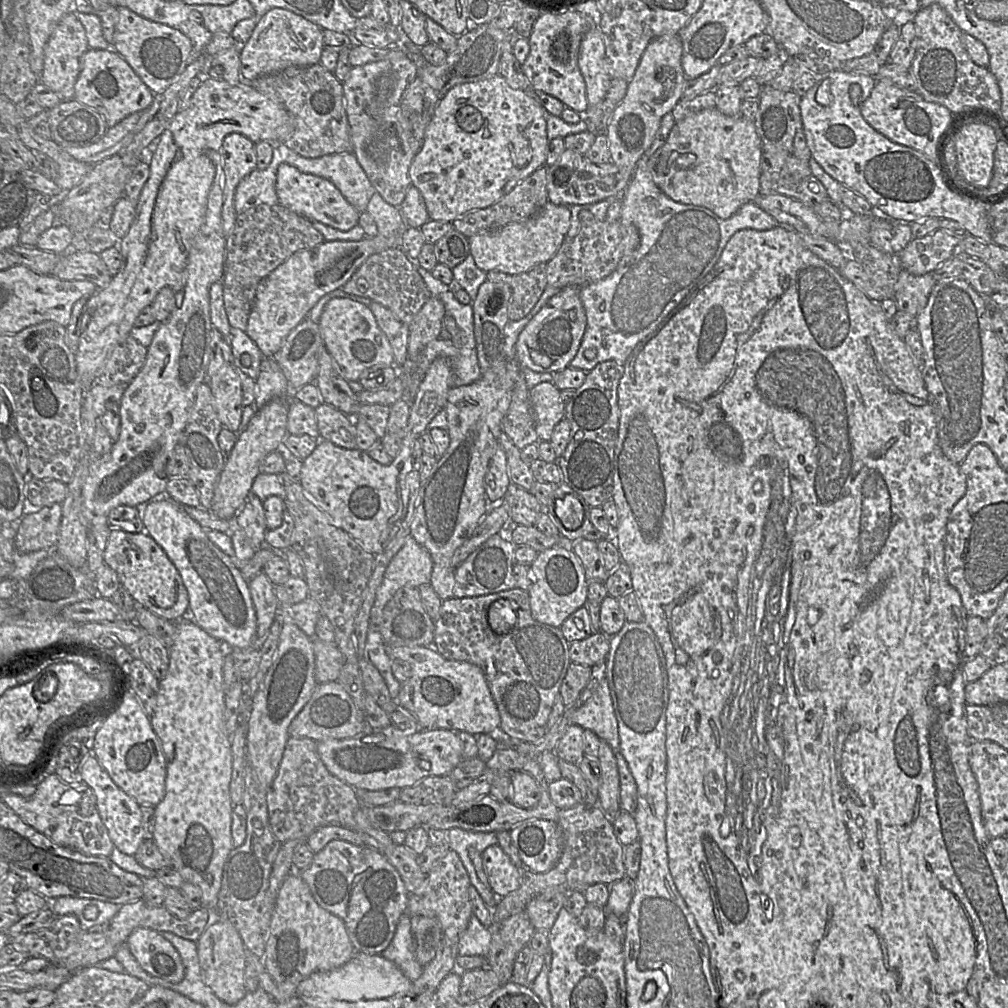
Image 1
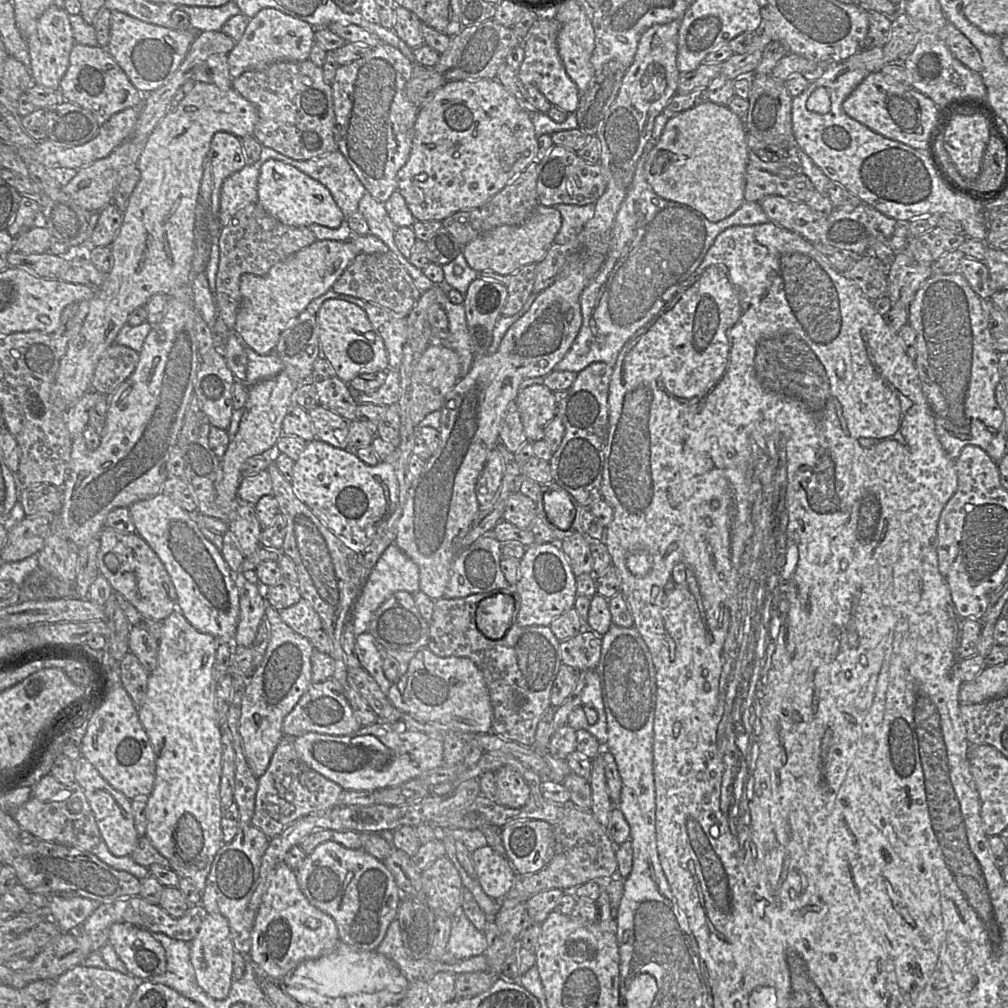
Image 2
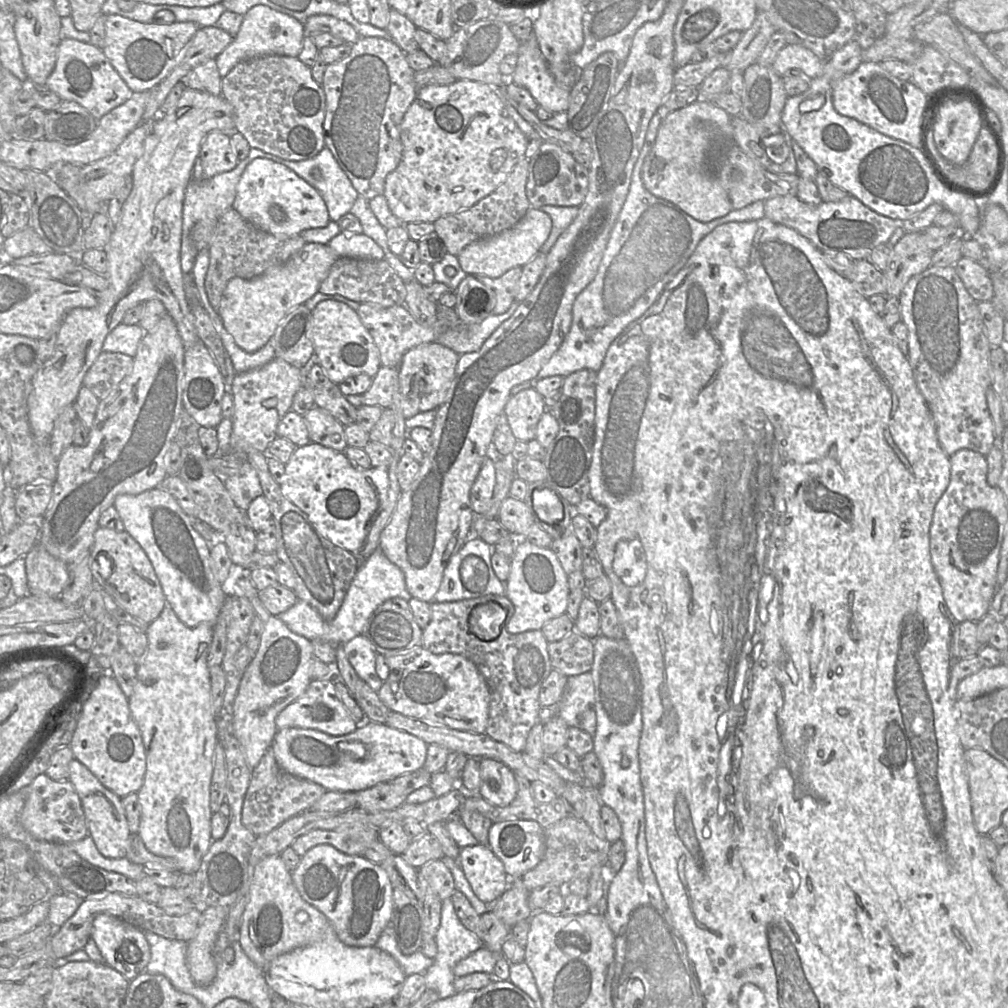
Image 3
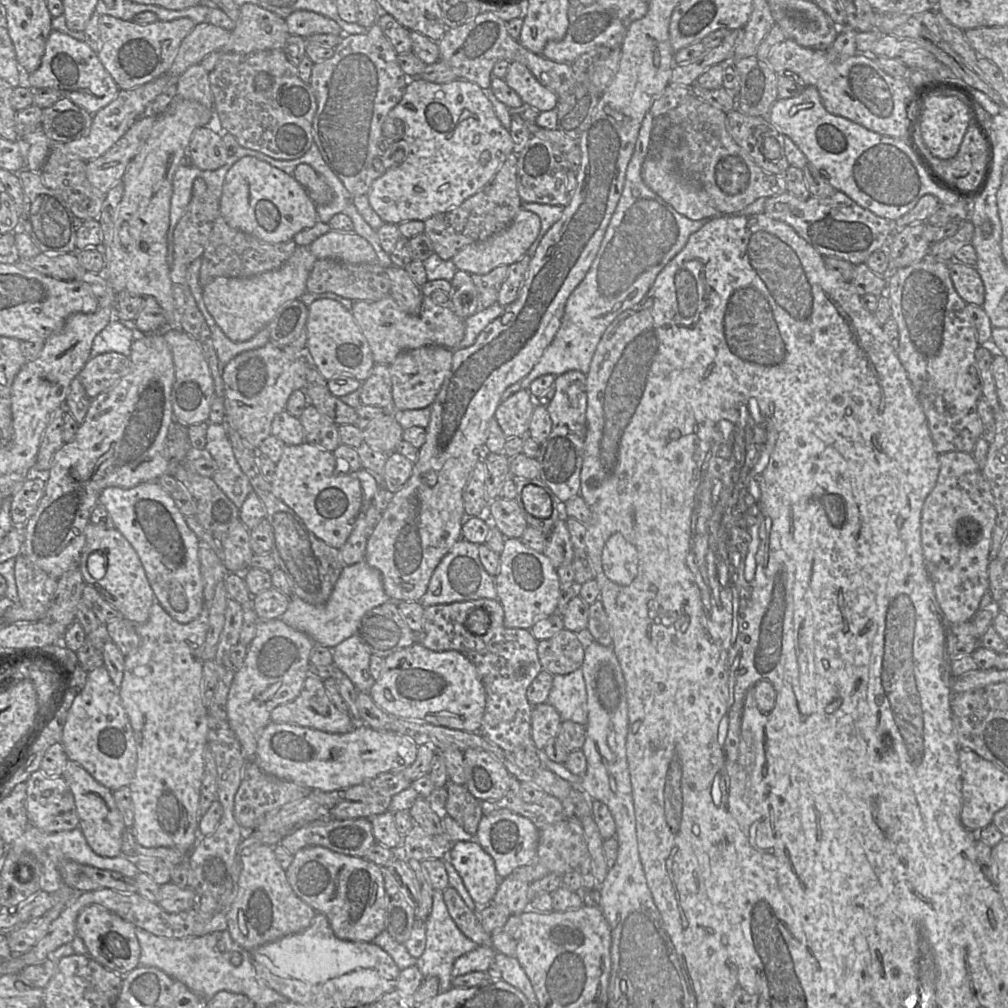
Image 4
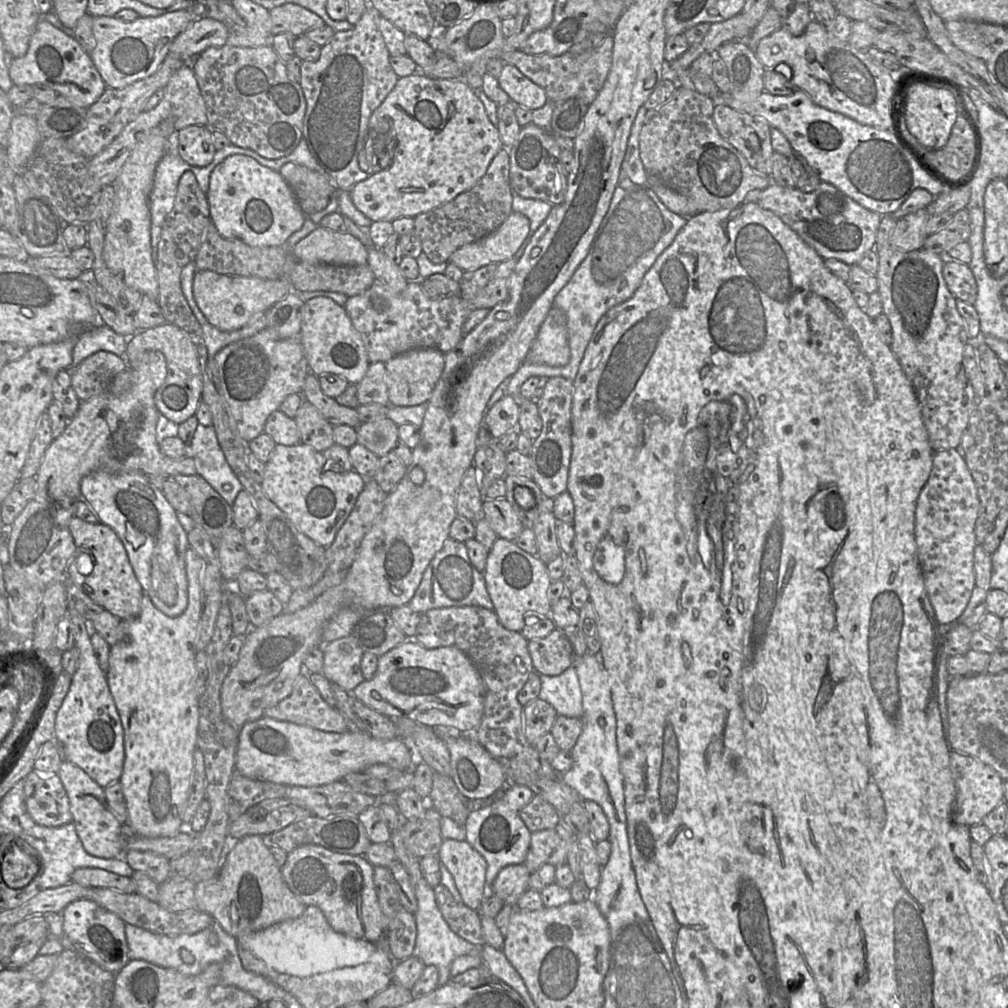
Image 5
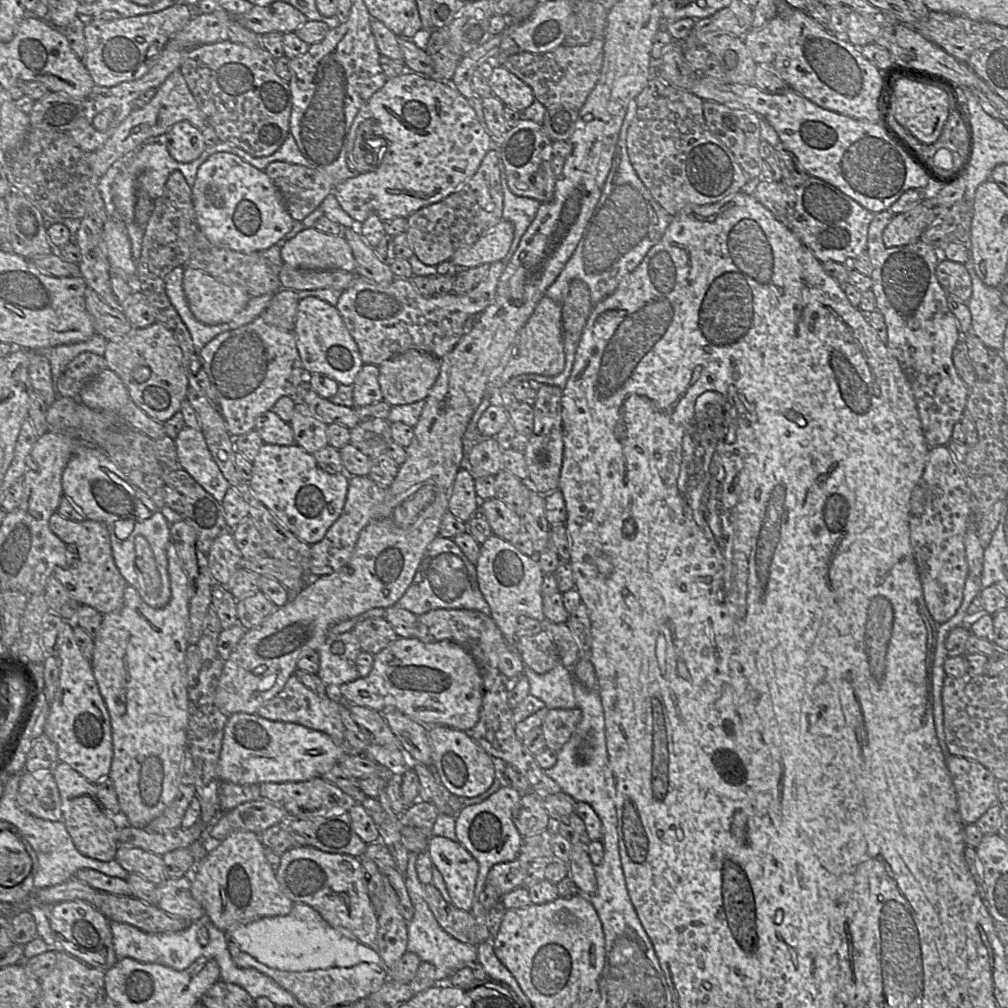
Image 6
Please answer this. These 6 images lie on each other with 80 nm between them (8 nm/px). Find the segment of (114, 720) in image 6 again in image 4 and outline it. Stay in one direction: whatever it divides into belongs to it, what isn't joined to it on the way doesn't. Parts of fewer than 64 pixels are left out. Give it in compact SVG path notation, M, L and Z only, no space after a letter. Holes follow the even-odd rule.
M154 601L150 608L149 619L145 623L136 624L135 628L140 638L140 644L134 653L125 657L124 675L119 688L122 704L133 728L137 749L136 770L133 780L128 786L131 792L134 812L132 833L137 842L146 848L172 847L189 853L201 837L199 831L199 821L201 818L199 816L199 800L204 769L203 750L207 746L208 731L206 708L203 703L203 648L208 631L208 610L205 607L201 614L193 621L180 623L174 620L157 601Z

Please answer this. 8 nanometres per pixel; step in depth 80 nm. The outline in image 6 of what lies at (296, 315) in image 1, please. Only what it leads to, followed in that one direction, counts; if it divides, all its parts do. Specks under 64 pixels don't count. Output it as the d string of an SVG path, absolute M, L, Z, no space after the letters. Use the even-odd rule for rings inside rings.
M188 264L183 267L183 291L194 316L208 325L231 321L253 297L243 287L221 283Z

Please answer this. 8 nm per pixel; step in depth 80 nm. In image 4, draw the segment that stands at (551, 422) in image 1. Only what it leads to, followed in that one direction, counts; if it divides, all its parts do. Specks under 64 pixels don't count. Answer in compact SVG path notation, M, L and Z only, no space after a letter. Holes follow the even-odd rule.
M522 389L499 404L494 419L507 438L529 437L530 420L537 405L535 399L528 389Z

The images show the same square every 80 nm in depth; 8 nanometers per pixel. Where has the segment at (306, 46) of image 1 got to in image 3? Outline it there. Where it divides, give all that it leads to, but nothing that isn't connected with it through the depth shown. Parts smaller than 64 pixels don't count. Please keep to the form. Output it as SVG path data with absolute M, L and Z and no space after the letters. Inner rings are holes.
M265 5L253 6L245 15L243 22L230 45L216 58L221 77L226 76L240 61L263 55L284 55L297 57L302 50L306 31L301 22Z

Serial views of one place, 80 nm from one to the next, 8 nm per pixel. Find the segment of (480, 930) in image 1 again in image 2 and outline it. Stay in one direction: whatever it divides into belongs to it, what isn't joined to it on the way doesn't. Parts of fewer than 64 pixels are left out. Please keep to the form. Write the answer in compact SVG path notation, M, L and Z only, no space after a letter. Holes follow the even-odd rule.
M461 911L452 917L451 932L447 943L447 953L457 960L465 960L485 954L487 940Z

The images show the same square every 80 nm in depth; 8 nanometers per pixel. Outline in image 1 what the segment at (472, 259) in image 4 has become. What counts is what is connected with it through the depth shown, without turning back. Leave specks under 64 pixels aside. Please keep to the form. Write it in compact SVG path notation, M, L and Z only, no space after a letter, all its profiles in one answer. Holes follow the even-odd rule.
M547 203L527 220L510 223L495 231L475 234L469 238L470 255L483 271L517 275L539 263L548 262L563 244L570 227L571 211L566 205Z

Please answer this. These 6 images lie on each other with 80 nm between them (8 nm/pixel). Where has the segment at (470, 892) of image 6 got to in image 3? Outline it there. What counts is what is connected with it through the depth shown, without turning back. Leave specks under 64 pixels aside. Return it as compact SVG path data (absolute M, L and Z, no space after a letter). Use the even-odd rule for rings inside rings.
M482 843L461 848L458 865L475 895L490 906L512 882L503 862L488 845Z

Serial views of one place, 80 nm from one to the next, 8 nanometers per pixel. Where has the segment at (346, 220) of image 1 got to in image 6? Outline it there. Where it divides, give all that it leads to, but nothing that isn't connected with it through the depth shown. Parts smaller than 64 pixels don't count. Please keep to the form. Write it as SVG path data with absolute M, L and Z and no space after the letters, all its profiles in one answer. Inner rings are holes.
M211 154L198 167L190 187L199 231L215 246L243 253L263 251L282 240L295 224L280 191L264 170L255 168L238 155Z

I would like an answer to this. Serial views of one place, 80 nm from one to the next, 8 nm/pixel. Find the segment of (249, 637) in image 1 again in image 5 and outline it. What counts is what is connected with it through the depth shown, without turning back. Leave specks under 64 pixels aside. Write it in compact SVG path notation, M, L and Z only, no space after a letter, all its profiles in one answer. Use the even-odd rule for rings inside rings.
M100 469L85 476L80 494L97 514L100 523L108 525L121 539L135 575L157 609L170 617L180 616L188 604L186 551L190 548L187 531L177 519L177 511L162 490L140 472L111 472ZM127 533L141 535L144 543L133 547Z

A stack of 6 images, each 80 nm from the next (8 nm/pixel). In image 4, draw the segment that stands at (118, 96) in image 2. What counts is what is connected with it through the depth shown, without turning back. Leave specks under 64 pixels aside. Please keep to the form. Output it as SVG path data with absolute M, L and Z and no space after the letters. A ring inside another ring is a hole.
M52 30L39 68L29 73L31 88L51 88L70 99L90 114L107 106L118 95L120 88L105 69L98 55L84 41L77 40L63 32Z

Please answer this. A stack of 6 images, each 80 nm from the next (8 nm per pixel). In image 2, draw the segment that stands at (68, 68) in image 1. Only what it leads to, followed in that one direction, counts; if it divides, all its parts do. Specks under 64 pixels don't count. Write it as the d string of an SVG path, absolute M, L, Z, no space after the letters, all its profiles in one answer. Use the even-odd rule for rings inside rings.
M53 4L38 19L35 32L25 39L33 82L53 90L59 89L60 81L69 66L71 50L76 44L69 16L59 4Z

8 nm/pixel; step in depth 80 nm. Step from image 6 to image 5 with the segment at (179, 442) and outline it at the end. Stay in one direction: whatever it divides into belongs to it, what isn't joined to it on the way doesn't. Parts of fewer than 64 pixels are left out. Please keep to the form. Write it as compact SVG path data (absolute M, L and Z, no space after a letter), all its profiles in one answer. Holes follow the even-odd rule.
M199 424L187 445L187 456L196 464L197 474L203 477L230 505L233 505L243 486L229 466L217 440L214 427Z

